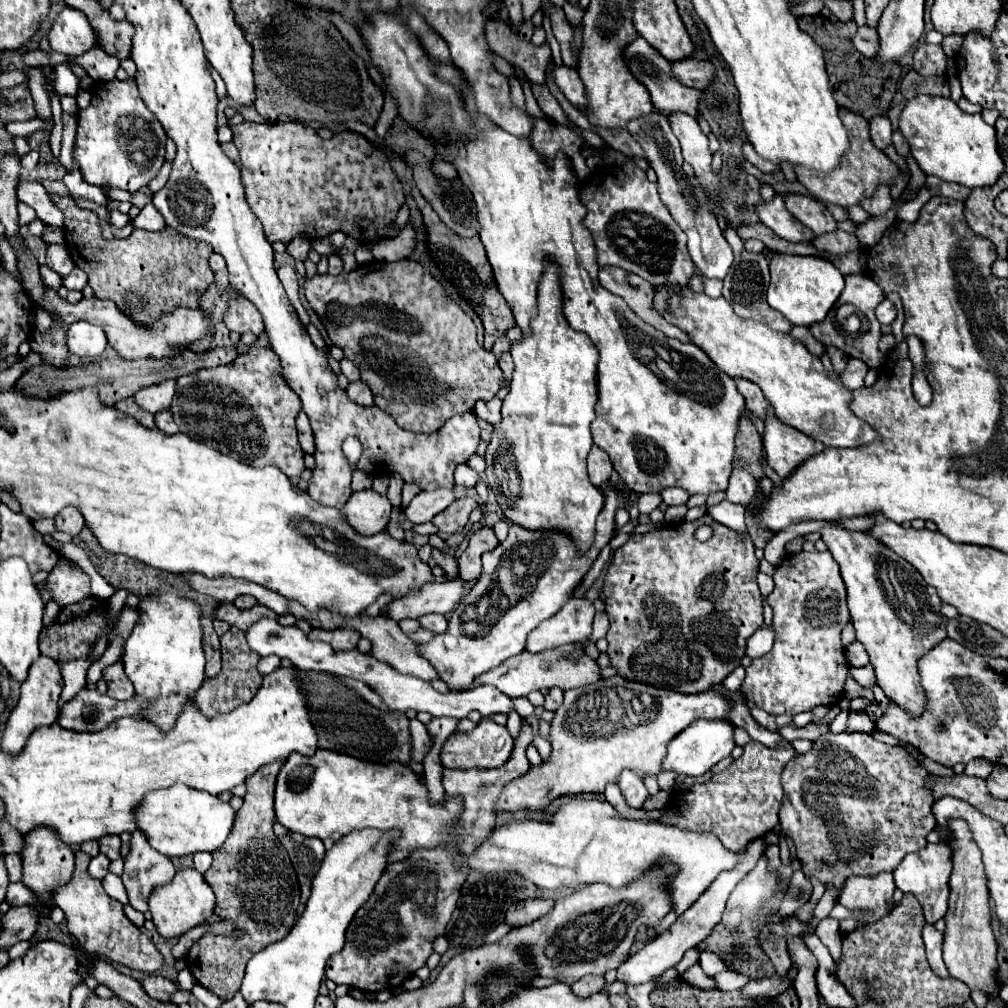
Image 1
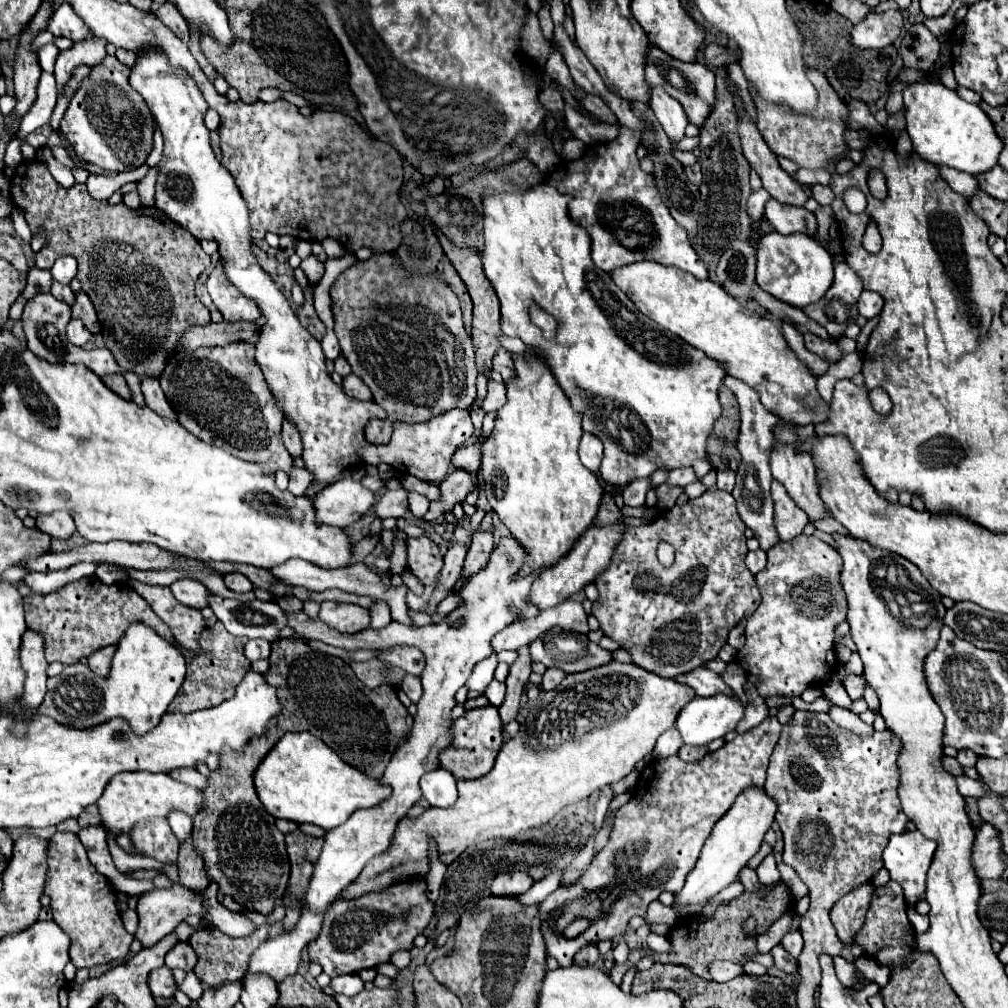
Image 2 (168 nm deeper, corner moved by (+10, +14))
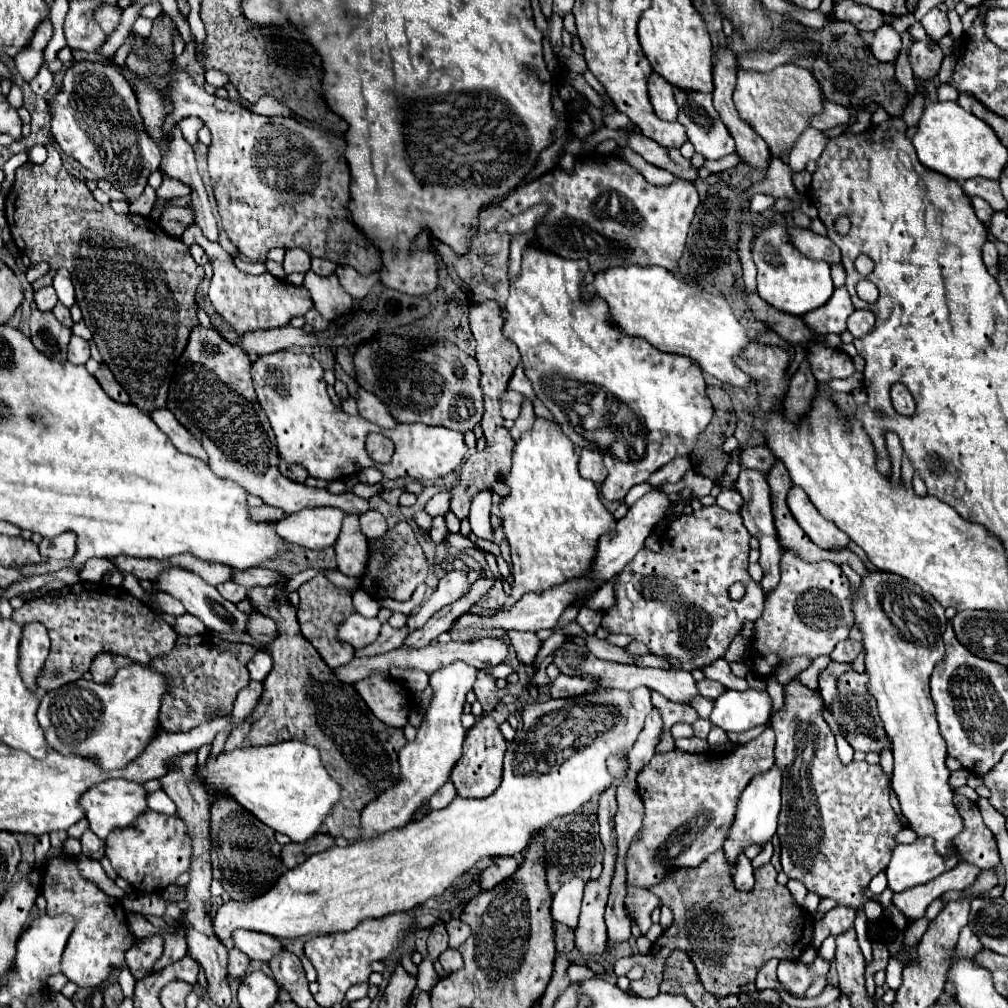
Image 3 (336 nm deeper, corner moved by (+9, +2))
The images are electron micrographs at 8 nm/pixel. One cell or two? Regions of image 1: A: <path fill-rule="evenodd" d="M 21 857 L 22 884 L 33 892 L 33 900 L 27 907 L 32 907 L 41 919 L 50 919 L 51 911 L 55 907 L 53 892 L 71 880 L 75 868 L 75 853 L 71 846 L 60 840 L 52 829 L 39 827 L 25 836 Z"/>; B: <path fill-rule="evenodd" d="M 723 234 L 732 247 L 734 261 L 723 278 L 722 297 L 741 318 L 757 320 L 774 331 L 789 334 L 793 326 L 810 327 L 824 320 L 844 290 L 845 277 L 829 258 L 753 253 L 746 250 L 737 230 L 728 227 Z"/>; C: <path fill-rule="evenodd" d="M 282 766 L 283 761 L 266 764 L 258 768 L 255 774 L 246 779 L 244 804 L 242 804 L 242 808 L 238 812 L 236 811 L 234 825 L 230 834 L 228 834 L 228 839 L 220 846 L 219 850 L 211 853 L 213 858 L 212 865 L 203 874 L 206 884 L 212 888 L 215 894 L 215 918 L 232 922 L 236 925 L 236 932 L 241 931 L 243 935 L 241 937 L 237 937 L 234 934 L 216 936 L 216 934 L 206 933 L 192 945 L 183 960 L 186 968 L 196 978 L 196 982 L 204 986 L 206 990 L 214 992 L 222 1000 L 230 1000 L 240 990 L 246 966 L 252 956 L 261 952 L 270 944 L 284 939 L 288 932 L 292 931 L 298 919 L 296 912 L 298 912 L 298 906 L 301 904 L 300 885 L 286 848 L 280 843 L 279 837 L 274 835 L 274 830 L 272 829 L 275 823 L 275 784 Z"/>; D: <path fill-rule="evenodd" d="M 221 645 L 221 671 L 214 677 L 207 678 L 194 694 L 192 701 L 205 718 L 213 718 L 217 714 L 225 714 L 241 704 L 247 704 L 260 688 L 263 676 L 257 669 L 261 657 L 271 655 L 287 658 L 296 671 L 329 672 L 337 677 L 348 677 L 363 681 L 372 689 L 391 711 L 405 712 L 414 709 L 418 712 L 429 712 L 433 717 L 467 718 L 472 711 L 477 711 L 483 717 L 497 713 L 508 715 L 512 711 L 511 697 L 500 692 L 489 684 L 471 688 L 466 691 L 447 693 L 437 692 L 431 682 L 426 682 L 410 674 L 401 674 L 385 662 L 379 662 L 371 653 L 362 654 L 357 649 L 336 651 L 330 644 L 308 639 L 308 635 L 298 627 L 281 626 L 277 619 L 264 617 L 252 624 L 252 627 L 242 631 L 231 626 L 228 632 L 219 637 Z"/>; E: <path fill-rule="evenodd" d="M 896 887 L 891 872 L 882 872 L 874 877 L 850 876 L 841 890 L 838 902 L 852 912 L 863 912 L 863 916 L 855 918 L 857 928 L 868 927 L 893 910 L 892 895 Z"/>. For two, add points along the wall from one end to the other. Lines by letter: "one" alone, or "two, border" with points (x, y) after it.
A: one
B: two, border (769, 256), (770, 278), (764, 293), (765, 298), (769, 305), (793, 325)
C: one
D: two, border (245, 631), (245, 642), (260, 657)
E: one

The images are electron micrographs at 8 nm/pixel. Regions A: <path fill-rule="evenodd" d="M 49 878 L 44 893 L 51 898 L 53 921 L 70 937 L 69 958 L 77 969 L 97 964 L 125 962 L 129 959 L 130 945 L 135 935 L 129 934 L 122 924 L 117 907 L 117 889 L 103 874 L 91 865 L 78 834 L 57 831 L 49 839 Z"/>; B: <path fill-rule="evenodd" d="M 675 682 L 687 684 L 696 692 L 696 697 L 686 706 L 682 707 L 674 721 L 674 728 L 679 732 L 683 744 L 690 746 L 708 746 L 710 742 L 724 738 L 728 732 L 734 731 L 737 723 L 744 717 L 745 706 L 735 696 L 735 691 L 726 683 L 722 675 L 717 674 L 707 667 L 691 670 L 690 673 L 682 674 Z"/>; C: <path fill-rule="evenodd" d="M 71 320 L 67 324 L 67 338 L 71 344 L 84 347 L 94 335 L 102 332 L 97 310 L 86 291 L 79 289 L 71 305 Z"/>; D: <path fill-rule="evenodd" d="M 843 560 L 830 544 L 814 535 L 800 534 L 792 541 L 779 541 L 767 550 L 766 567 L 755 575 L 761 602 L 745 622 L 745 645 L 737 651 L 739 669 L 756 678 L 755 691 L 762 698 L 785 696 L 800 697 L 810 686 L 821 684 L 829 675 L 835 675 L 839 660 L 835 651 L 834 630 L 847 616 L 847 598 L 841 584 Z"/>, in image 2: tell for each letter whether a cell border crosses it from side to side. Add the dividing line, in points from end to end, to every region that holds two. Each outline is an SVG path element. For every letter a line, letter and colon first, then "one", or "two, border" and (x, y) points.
A: one
B: two, border (697, 696), (712, 696), (715, 693), (735, 696)
C: two, border (72, 317), (78, 317), (93, 335)
D: one

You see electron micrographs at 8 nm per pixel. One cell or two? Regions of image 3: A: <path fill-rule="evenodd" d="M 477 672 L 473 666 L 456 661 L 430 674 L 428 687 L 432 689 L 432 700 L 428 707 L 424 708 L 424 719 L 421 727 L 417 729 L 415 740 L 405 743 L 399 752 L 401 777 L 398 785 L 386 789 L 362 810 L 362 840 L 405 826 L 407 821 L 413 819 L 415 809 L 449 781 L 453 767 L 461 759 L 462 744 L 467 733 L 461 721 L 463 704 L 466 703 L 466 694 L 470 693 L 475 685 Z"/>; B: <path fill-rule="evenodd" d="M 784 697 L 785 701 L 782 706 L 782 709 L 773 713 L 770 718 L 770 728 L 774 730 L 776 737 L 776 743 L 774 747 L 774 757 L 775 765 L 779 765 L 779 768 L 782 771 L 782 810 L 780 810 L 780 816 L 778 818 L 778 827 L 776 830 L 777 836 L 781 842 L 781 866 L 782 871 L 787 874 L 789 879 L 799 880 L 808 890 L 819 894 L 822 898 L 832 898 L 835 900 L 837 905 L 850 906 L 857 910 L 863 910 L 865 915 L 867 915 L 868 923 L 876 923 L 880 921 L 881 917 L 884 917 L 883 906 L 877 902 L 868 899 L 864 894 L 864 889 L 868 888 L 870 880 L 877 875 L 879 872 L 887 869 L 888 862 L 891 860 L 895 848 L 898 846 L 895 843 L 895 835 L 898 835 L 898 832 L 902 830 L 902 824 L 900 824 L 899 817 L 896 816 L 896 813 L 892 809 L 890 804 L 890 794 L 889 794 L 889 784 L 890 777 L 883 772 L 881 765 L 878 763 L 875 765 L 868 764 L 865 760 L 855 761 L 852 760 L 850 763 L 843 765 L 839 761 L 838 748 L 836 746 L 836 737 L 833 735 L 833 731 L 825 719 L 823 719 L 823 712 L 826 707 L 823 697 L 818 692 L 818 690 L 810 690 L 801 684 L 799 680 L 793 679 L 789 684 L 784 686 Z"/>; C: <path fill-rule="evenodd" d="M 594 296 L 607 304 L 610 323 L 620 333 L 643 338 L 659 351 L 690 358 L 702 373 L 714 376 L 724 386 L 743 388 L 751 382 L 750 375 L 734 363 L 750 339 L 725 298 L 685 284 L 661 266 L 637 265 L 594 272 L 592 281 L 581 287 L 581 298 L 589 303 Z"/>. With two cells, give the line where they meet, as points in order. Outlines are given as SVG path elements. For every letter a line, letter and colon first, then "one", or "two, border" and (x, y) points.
A: one
B: one
C: one

